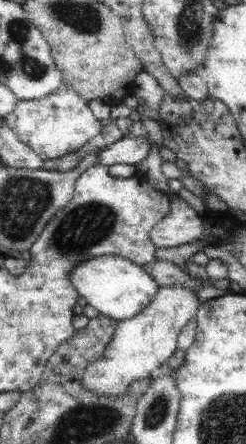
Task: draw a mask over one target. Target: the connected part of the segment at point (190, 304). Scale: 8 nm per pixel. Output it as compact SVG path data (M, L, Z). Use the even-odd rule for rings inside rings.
M183 285L159 287L155 299L151 299L151 303L139 315L117 325L117 331L103 357L87 365L83 373L85 391L115 399L115 395L125 395L125 391L131 389L133 381L147 379L161 363L167 363L167 359L177 351L181 329L197 317L197 311L201 307L197 293L199 291L191 291Z

